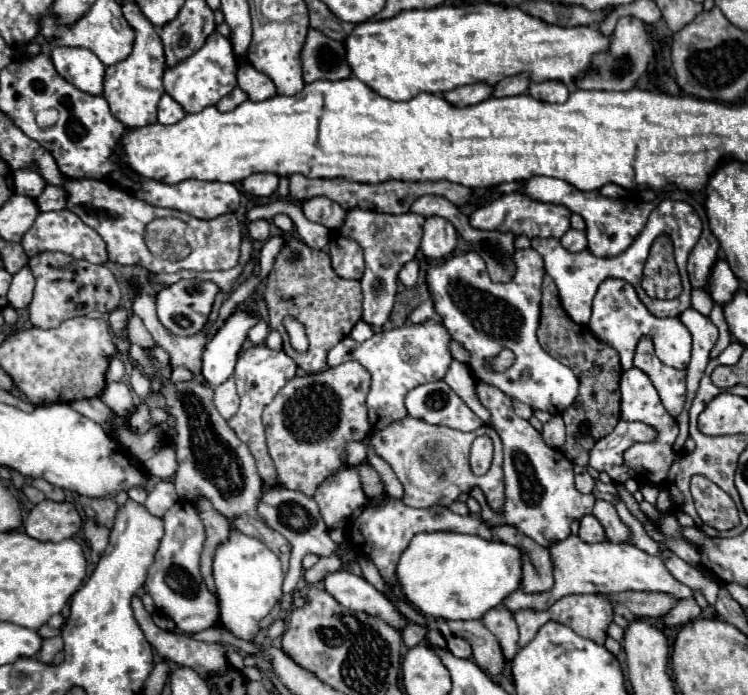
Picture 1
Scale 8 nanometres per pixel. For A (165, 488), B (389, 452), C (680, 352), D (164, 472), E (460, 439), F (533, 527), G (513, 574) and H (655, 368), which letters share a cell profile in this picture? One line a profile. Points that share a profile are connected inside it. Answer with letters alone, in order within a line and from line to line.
A
B E
C
D
F
G
H

